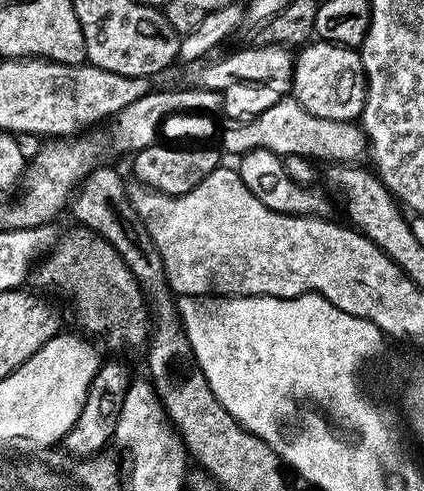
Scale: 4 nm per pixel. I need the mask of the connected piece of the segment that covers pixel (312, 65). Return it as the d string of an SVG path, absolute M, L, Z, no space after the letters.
M316 40L302 46L298 53L293 61L291 89L301 107L321 119L354 122L362 118L367 98L367 77L363 74L358 52Z

